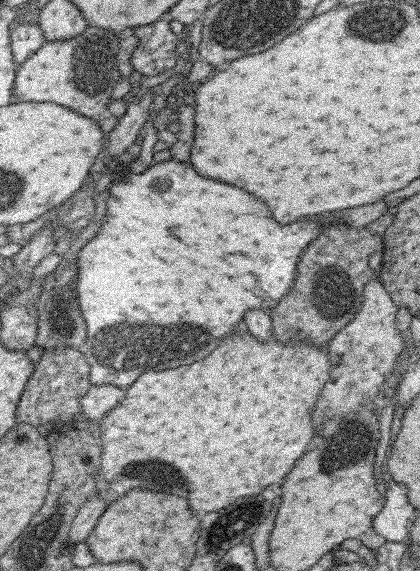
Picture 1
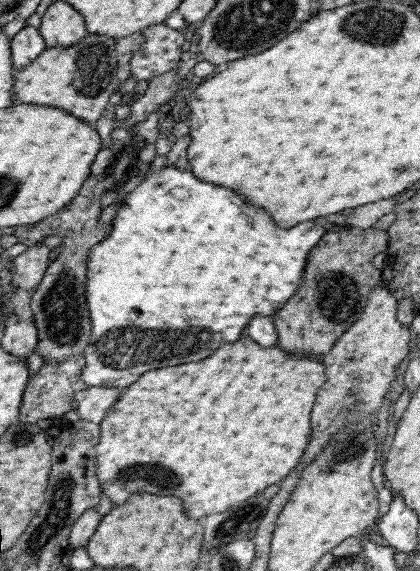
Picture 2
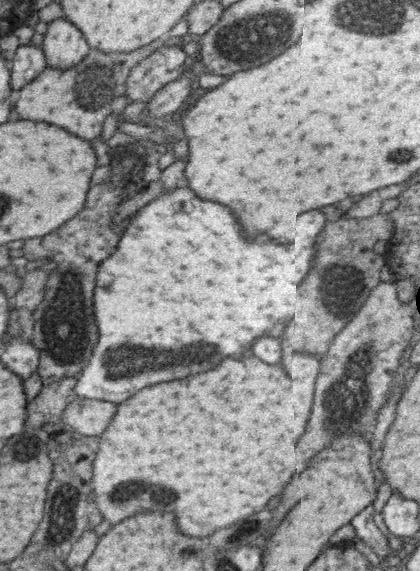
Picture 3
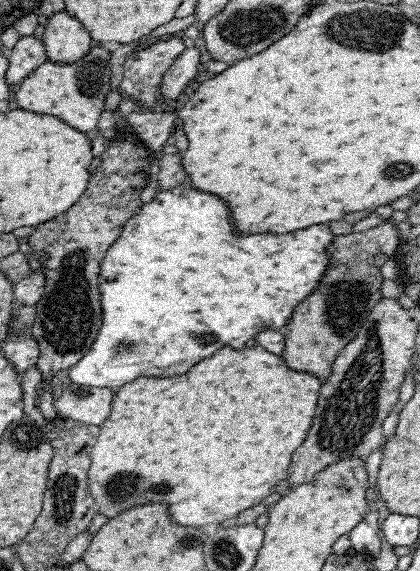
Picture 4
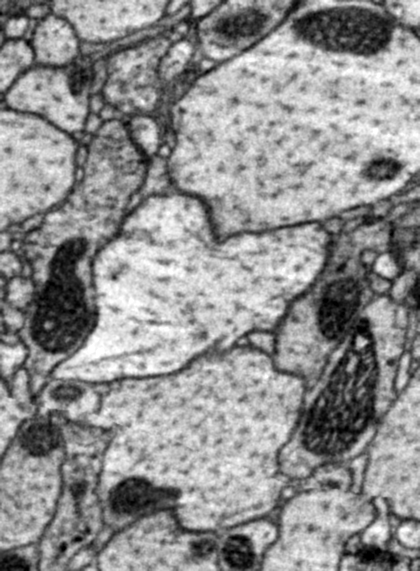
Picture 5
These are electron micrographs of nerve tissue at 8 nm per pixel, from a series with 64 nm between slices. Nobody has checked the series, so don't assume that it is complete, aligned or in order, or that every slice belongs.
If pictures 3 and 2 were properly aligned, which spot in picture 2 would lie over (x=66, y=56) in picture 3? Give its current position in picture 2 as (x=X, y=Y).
(x=65, y=43)

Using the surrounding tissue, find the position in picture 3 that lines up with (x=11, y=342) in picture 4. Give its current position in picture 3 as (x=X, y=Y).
(x=12, y=355)

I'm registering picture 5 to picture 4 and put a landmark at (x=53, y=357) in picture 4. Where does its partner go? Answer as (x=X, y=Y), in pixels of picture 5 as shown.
(x=41, y=354)

